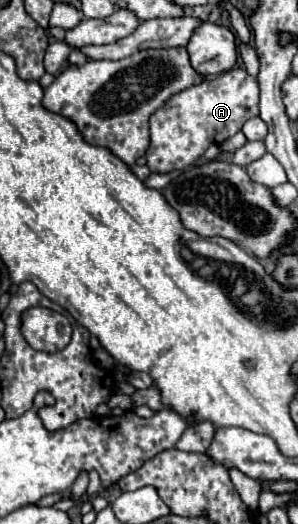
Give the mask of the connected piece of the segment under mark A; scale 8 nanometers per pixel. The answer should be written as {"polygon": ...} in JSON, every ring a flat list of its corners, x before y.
{"polygon":[[234,67,218,77,204,79,202,83,174,93,150,117,150,147,146,151,148,169,152,173,184,171,214,143,224,143,236,135,242,125,258,115,258,81,246,69]]}

